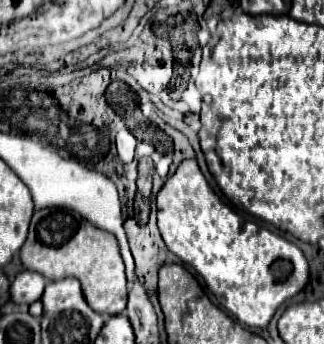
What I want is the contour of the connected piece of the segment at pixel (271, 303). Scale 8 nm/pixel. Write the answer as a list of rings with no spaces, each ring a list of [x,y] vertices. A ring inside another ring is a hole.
[[[184,159],[156,197],[158,229],[166,247],[192,265],[218,305],[248,327],[266,327],[276,309],[308,283],[302,251],[284,237],[234,213],[208,185],[196,159]]]

